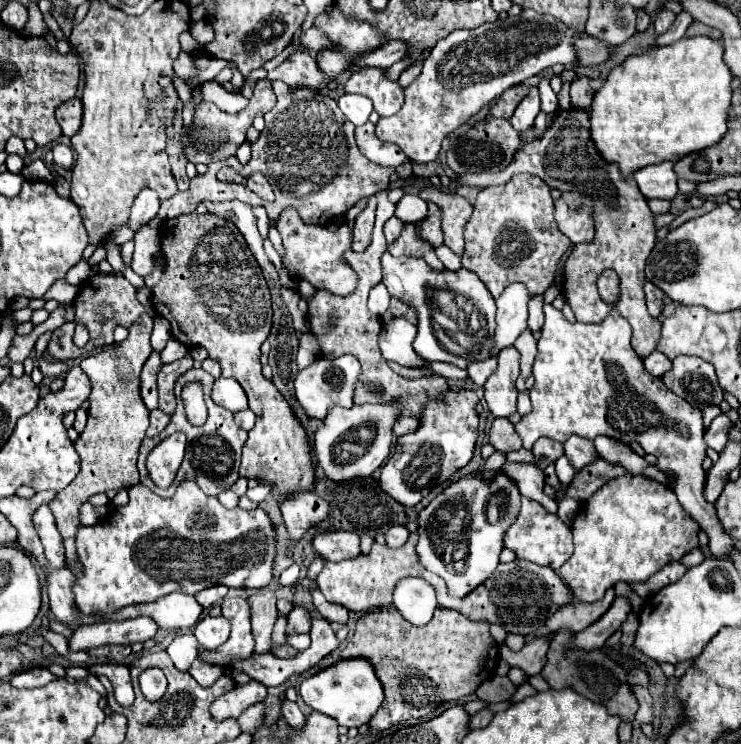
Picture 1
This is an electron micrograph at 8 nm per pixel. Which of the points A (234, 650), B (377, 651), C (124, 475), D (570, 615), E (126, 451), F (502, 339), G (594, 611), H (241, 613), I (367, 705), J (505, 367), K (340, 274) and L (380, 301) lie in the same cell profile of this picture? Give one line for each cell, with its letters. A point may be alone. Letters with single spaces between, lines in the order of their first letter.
A H
B
C E
D G
F
I
J
K
L

